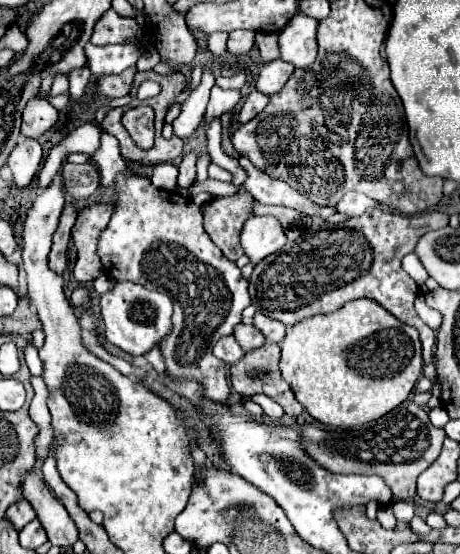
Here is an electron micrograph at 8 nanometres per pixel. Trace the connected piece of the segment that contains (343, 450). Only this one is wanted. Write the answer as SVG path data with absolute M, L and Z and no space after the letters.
M415 393L413 399L387 417L379 421L367 423L359 429L319 429L313 425L295 427L301 435L301 445L323 465L323 469L331 473L357 473L357 475L379 475L387 481L395 499L411 499L415 497L415 481L417 477L431 467L431 463L439 457L439 429L429 425L425 401L429 395Z

